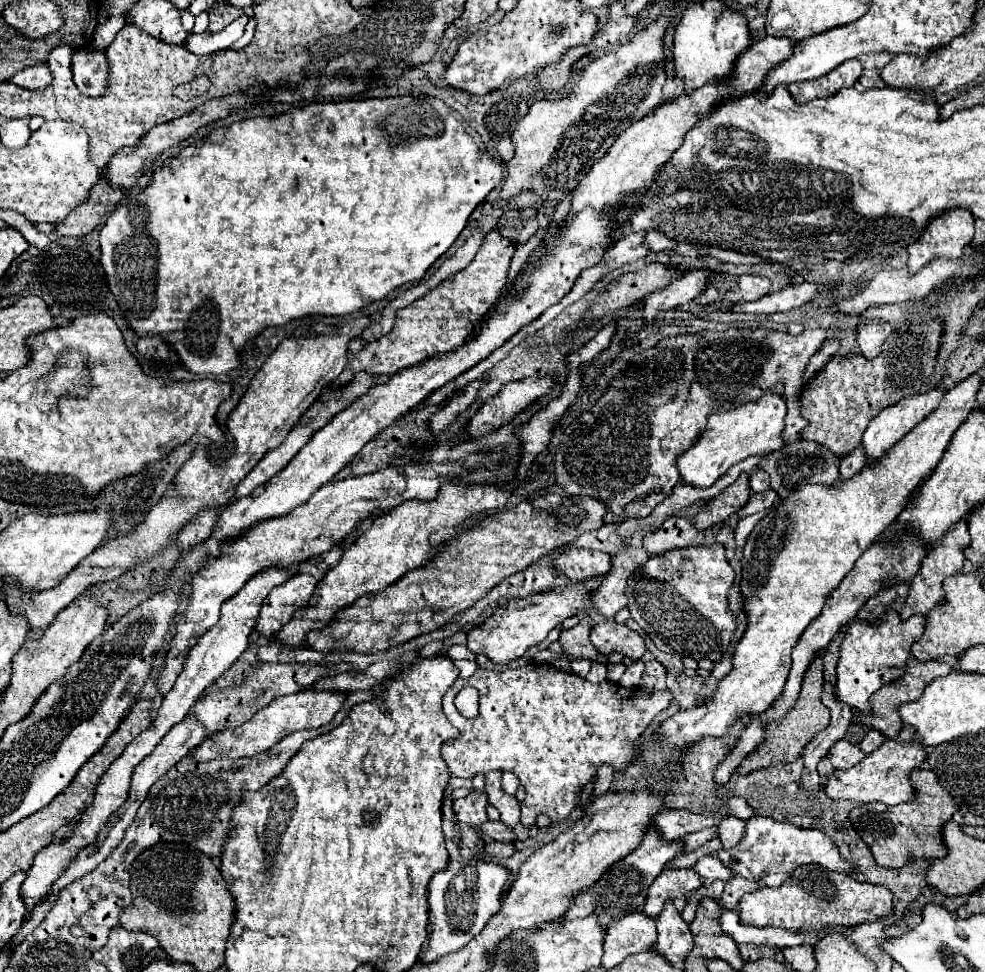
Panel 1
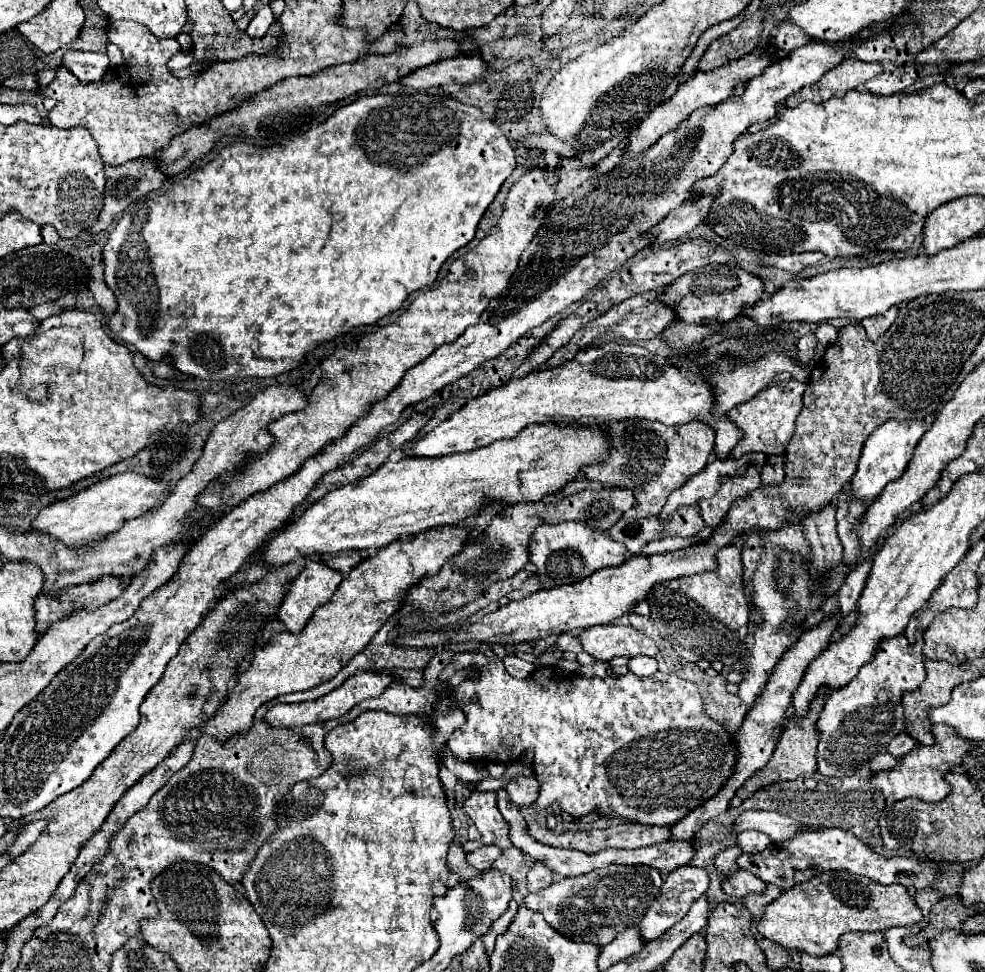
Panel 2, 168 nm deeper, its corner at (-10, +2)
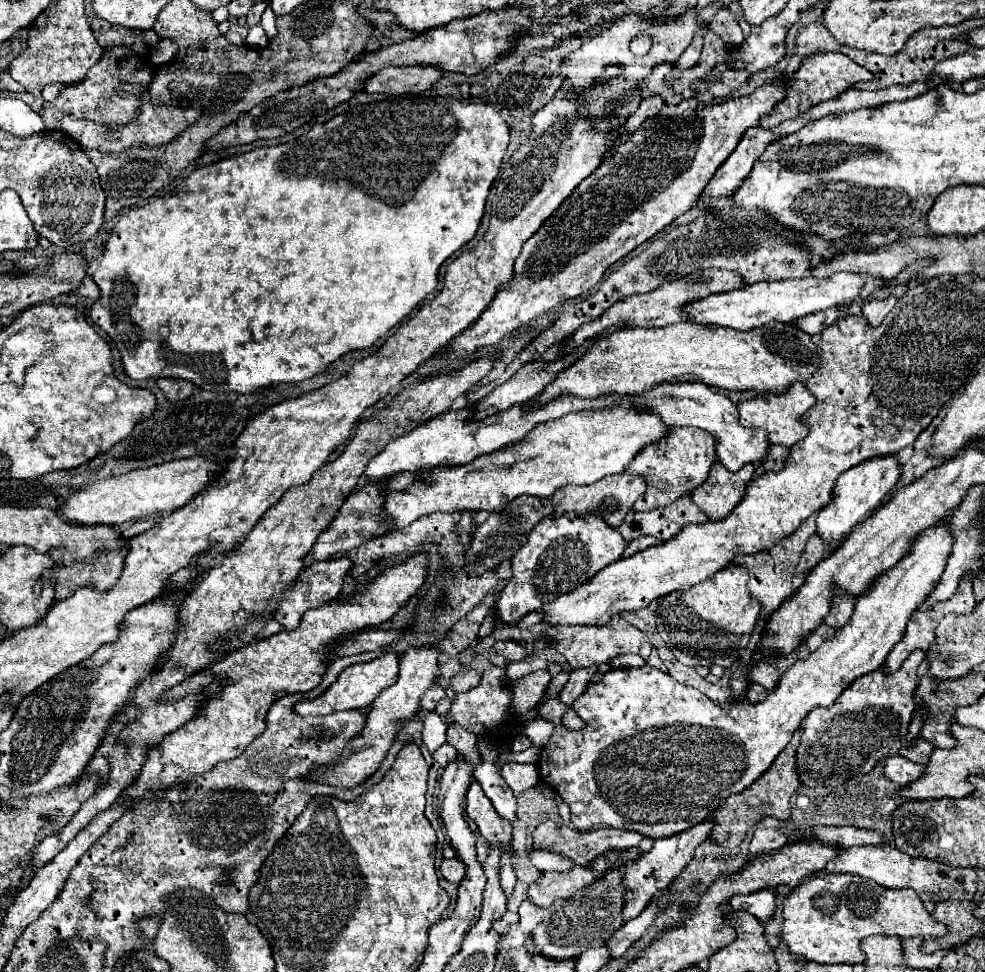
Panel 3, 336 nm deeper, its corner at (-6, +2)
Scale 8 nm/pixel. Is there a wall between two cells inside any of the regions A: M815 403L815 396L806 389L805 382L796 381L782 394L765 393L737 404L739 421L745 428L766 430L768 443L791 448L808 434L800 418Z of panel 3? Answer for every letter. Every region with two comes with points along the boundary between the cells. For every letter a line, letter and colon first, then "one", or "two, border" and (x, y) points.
A: one

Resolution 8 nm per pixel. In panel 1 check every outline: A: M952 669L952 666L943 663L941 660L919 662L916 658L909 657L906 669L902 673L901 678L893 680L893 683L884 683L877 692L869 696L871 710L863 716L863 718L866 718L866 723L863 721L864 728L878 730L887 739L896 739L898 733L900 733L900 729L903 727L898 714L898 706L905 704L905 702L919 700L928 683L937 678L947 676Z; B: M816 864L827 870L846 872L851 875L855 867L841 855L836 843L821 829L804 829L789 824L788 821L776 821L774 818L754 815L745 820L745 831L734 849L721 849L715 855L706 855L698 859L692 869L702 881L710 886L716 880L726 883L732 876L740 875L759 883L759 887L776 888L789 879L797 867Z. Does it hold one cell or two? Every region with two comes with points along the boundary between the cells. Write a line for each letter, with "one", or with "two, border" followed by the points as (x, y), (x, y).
A: one
B: two, border (714, 855), (725, 865), (735, 874)

